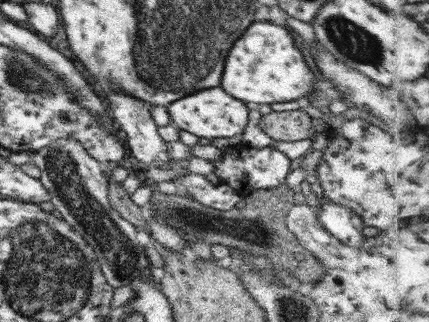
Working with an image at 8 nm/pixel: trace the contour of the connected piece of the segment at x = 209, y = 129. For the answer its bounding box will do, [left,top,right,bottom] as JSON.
[168,87,249,139]

